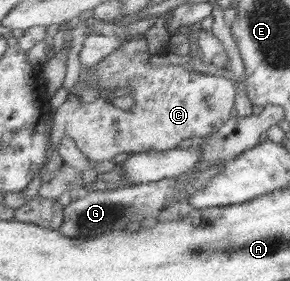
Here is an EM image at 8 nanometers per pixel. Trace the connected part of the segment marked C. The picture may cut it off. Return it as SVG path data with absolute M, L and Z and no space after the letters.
M135 36L131 41L127 41L117 51L106 57L92 74L92 81L100 85L102 93L104 89L110 92L118 89L128 88L135 103L129 111L122 111L116 105L112 105L106 97L100 97L95 102L82 102L76 94L69 93L66 101L56 110L54 122L54 139L62 141L60 135L66 131L81 149L82 153L92 162L102 162L111 160L112 157L120 153L142 153L149 151L168 151L176 149L184 139L197 140L208 136L223 127L232 118L232 109L236 105L236 85L234 79L228 74L218 72L214 69L202 70L195 67L188 70L184 64L162 65L154 67L150 63L153 55L150 55L148 39L142 36Z

